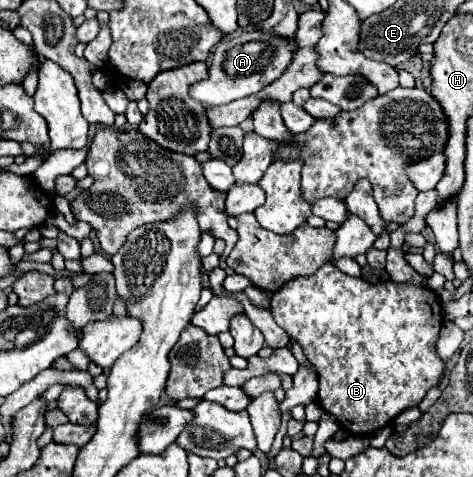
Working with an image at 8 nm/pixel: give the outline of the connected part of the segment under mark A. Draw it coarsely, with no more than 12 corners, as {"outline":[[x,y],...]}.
{"outline":[[259,30],[223,38],[189,96],[209,108],[257,94],[295,42]]}

